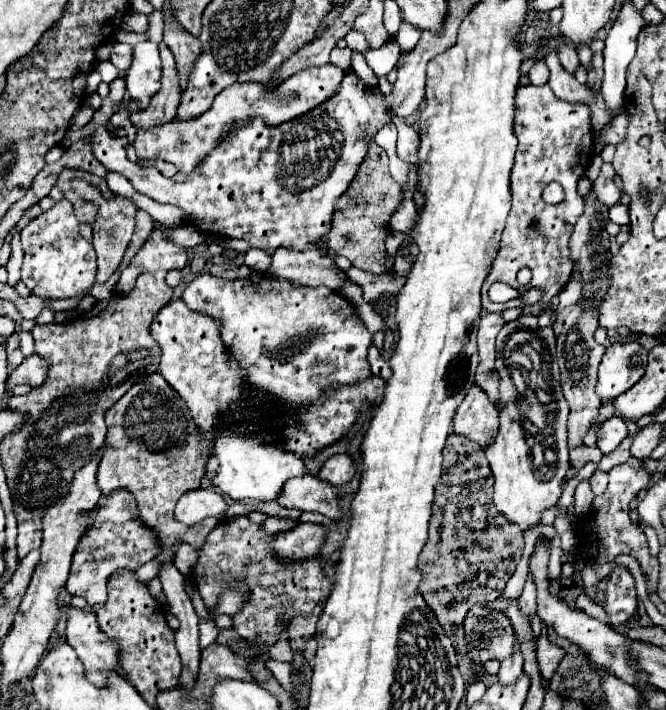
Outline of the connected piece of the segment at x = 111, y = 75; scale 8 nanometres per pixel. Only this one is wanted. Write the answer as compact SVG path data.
M96 61L94 63L94 71L100 73L104 83L112 83L118 77L118 69L110 61Z

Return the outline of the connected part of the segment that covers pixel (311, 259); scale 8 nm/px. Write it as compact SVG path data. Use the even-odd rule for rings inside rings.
M278 247L266 273L304 287L326 285L328 289L340 289L340 281L344 281L344 277L340 277L338 273L334 259L324 257L320 249L304 249L304 253L296 253Z

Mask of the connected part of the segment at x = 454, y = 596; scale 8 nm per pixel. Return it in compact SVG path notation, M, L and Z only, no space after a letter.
M458 433L448 435L442 467L444 473L436 485L432 505L430 535L420 555L420 593L436 613L446 635L454 641L456 651L464 653L462 621L468 609L502 595L506 581L522 557L524 539L522 529L516 523L506 521L494 507L494 481L480 445Z

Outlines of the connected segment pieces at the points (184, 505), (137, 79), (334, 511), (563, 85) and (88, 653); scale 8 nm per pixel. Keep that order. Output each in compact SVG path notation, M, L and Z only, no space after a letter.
M194 489L190 493L184 493L176 505L176 519L188 525L200 523L206 517L222 519L224 511L228 509L224 497L210 489Z
M142 41L134 45L132 65L126 71L126 87L130 97L140 101L140 109L146 109L150 97L160 89L160 55L156 43Z
M314 475L288 479L276 497L276 503L286 509L316 511L330 519L340 519L340 507L332 485L320 481Z
M548 51L542 59L546 67L550 69L548 85L552 87L554 95L564 101L584 101L592 109L592 129L600 129L604 125L604 117L608 117L608 109L604 109L604 101L600 101L600 95L588 89L586 85L580 85L574 75L570 75L558 61L556 51Z
M68 605L66 615L66 641L74 647L80 663L84 665L86 679L94 685L104 685L108 671L120 671L118 645L98 629L92 611Z

